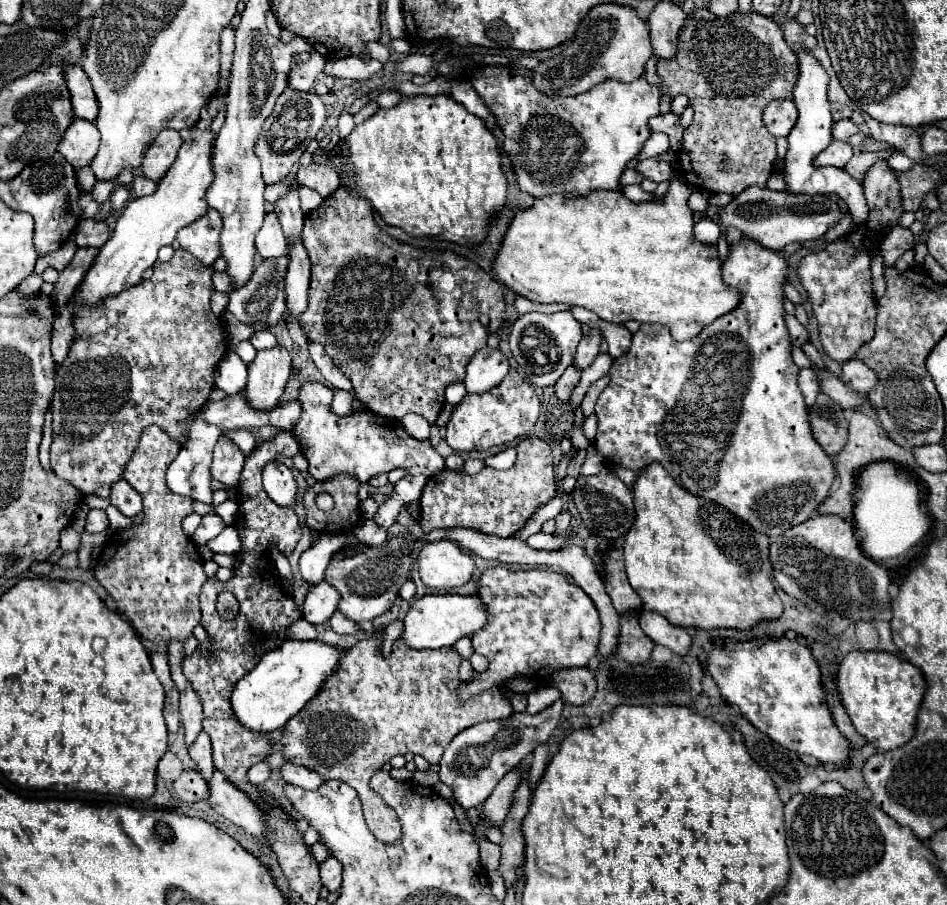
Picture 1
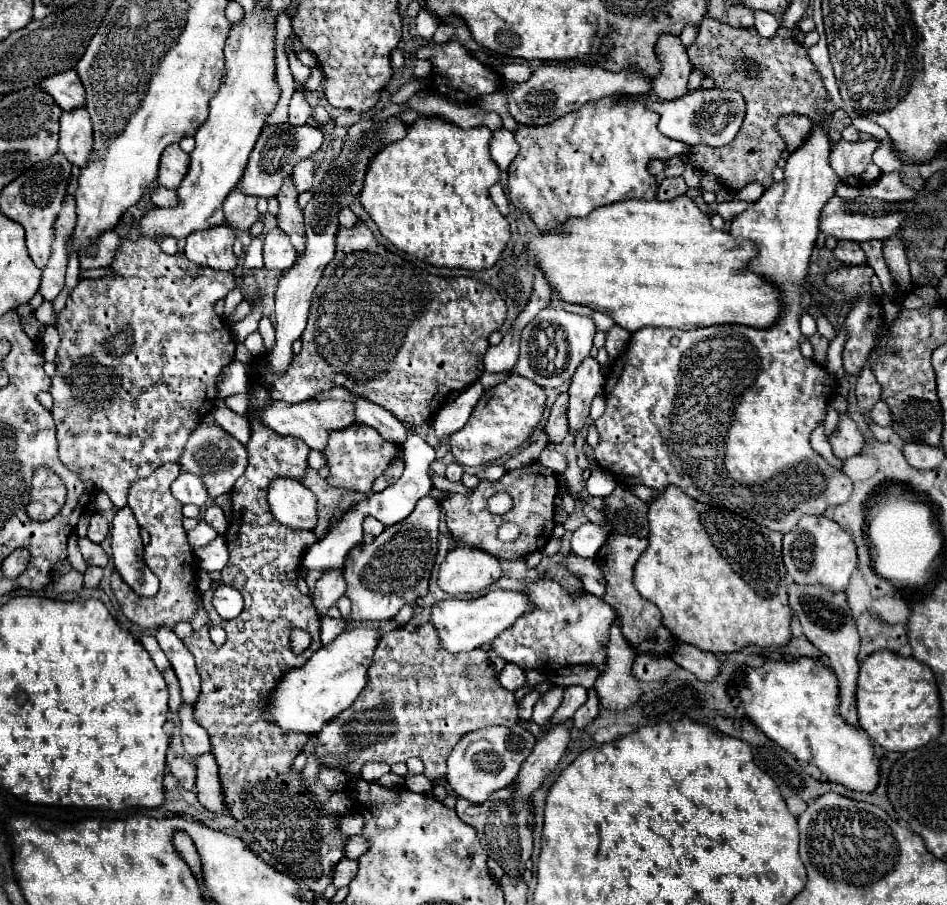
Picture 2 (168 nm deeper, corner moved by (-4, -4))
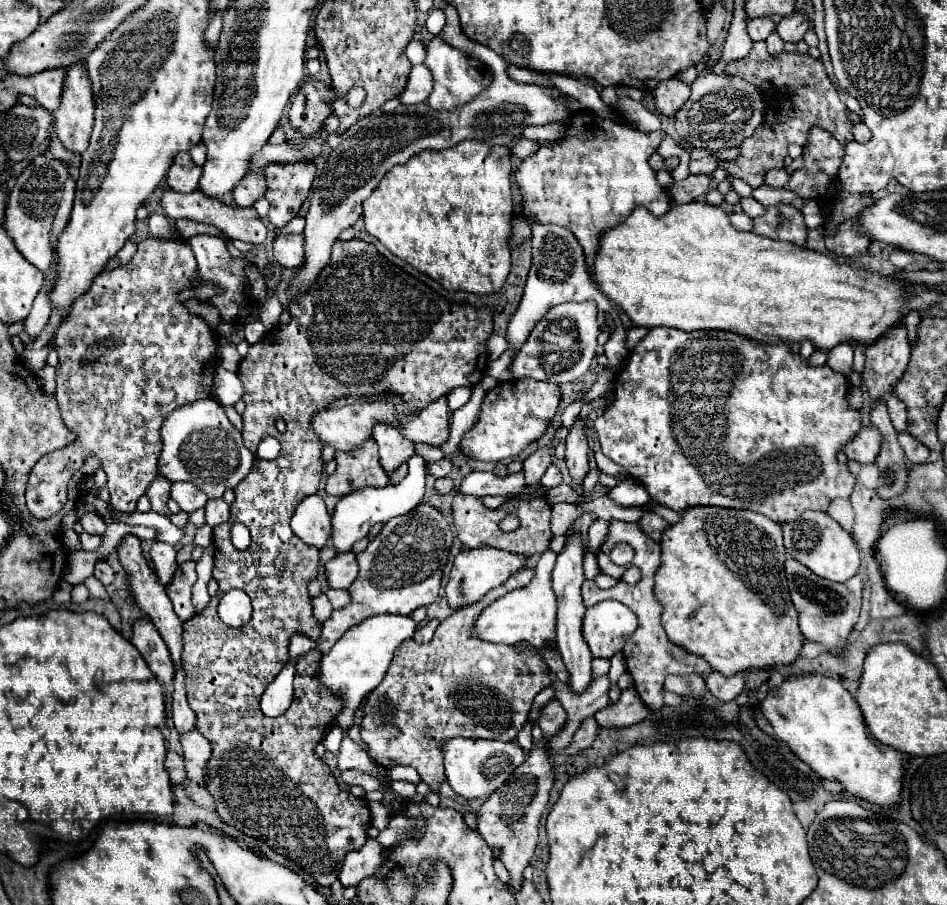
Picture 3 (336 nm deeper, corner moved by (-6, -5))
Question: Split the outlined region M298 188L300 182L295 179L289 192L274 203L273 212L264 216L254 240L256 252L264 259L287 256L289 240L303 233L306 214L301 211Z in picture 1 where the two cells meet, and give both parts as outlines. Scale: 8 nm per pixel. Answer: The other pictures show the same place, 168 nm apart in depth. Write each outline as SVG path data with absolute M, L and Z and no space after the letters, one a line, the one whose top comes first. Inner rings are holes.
M295 179L289 192L274 203L273 213L277 215L288 240L295 239L303 233L306 214L301 211L298 188L300 188L300 182Z
M273 212L264 216L264 222L255 235L255 249L264 259L281 258L288 255L289 240Z

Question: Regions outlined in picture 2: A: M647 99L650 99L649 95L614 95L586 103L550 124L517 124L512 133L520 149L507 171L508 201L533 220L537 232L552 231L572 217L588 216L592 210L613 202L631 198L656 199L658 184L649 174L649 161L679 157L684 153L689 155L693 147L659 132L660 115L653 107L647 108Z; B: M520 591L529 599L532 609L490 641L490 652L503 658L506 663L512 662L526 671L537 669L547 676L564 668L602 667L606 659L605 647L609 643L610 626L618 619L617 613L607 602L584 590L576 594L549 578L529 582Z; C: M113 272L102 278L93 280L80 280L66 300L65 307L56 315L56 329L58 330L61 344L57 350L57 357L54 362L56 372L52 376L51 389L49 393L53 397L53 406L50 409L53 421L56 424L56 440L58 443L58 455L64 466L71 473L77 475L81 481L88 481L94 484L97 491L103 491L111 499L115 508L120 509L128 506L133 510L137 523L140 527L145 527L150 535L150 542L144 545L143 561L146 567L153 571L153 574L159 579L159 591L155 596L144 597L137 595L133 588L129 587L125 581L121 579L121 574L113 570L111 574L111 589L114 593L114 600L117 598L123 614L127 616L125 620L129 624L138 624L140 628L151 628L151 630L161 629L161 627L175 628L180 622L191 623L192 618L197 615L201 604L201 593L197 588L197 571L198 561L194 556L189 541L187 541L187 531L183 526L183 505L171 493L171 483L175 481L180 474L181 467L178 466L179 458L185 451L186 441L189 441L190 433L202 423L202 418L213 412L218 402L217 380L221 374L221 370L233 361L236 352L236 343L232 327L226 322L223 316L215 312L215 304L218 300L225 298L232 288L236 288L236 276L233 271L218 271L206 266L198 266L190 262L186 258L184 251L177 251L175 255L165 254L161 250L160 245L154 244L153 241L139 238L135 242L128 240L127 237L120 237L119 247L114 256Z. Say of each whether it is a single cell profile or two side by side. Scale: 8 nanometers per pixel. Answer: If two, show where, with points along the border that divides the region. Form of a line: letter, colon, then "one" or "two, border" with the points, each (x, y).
A: one
B: one
C: two, border (177, 463), (163, 463), (150, 474), (137, 479), (127, 490), (128, 505)

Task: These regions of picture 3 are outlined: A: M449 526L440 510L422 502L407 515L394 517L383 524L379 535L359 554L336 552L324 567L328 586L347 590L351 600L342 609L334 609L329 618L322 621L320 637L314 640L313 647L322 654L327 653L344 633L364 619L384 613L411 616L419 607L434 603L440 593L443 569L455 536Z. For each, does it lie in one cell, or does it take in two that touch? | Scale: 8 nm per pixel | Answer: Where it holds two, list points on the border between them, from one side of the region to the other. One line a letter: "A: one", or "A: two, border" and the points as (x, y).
A: two, border (356, 555), (358, 572), (347, 589)

